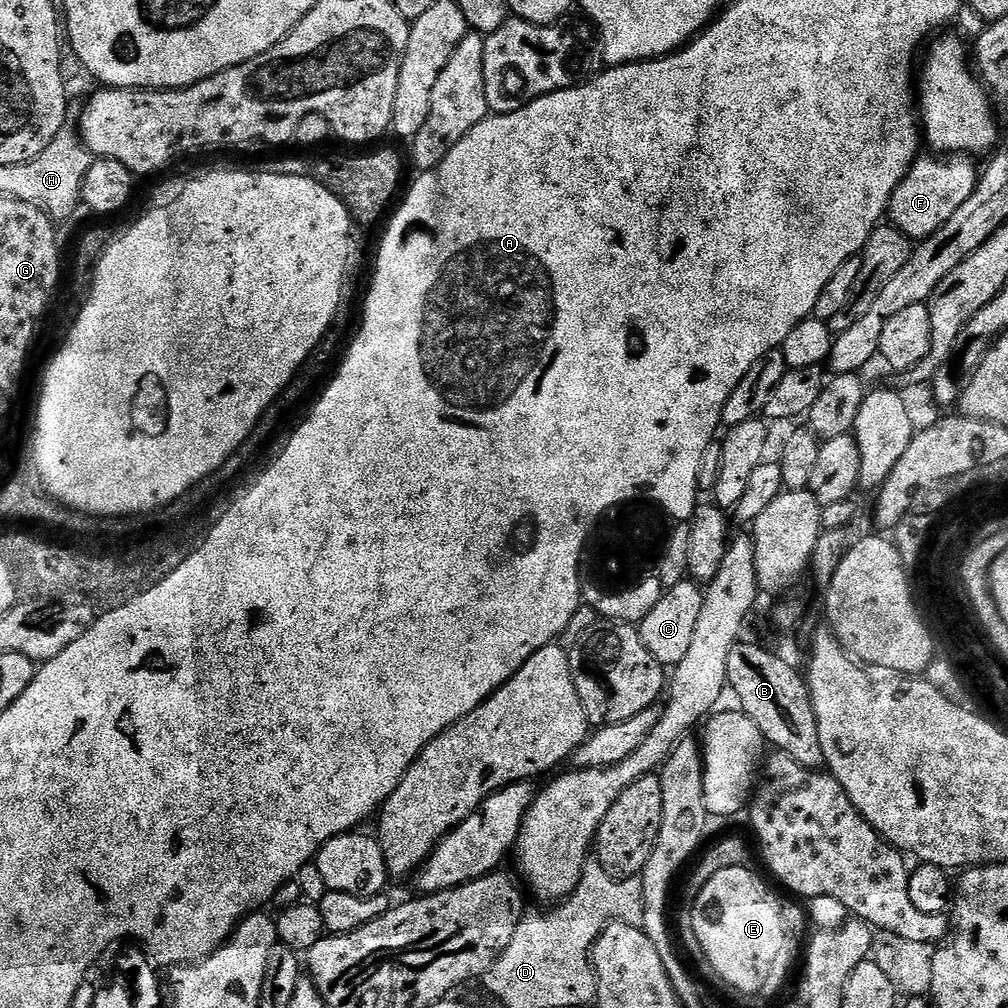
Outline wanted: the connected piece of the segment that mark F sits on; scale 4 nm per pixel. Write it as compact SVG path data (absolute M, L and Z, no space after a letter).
M921 154L910 166L906 178L894 190L888 203L887 219L892 227L902 230L913 242L930 238L974 194L978 179L977 161L967 154Z

